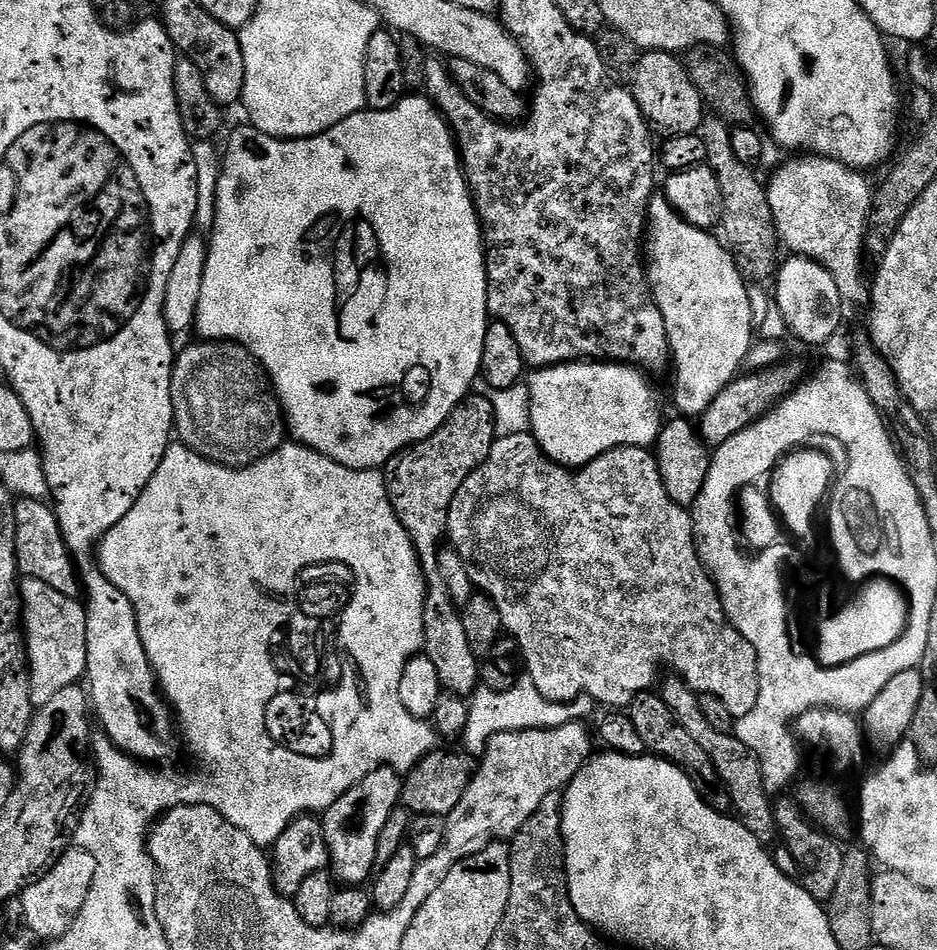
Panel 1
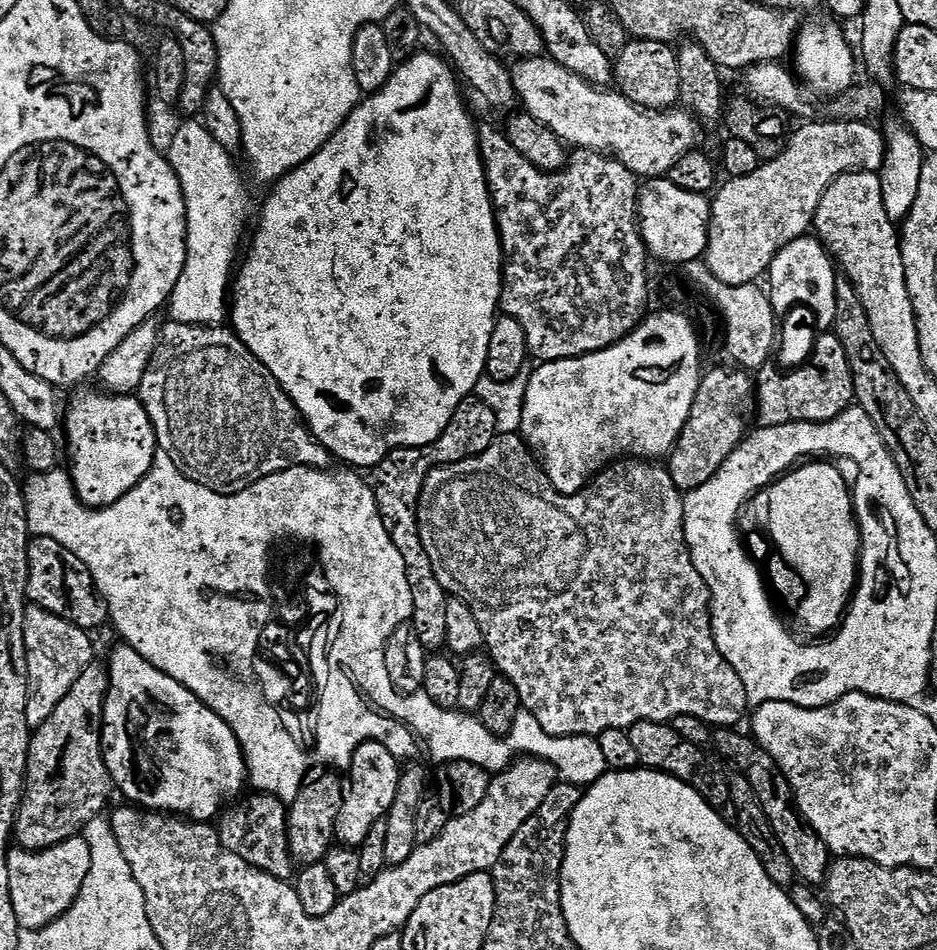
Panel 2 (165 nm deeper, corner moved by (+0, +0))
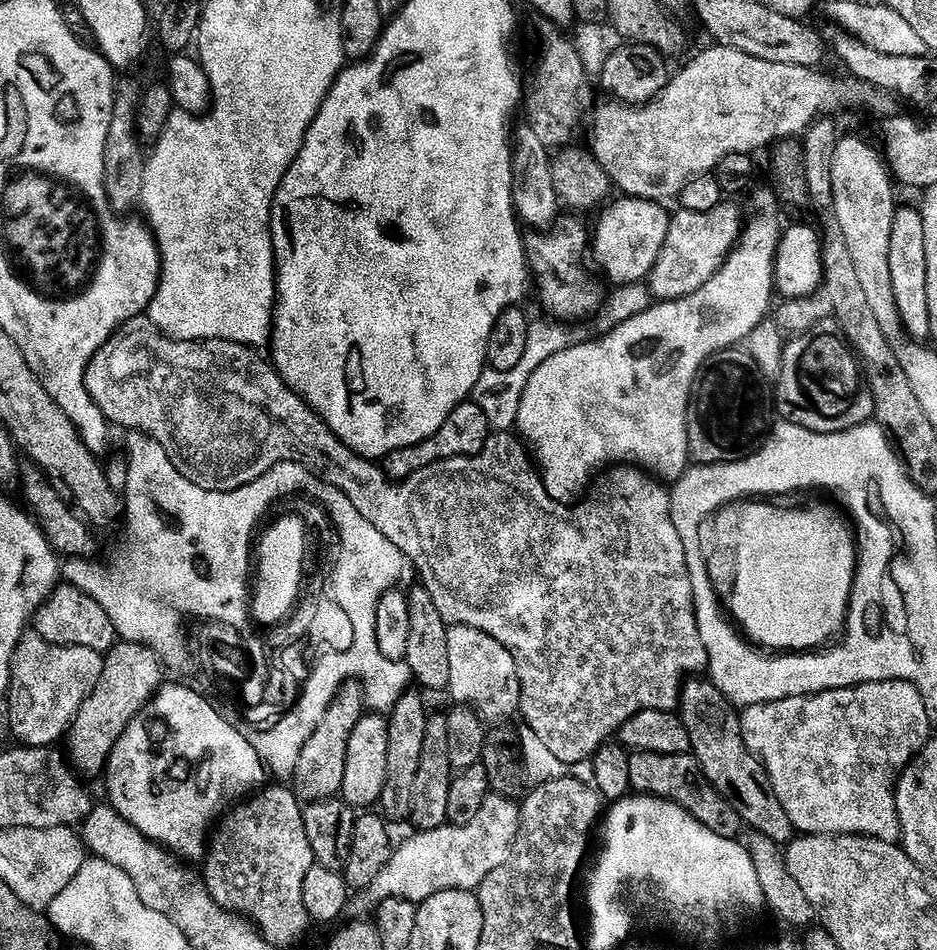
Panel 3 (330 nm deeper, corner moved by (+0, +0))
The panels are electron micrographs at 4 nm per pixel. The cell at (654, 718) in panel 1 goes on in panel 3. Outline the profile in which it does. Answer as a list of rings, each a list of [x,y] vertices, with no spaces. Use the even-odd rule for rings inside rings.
[[[633,751],[630,755],[630,782],[633,793],[661,796],[664,800],[675,801],[719,836],[739,837],[740,828],[745,827],[740,809],[720,795],[720,791],[704,777],[704,771],[691,754],[683,756]]]

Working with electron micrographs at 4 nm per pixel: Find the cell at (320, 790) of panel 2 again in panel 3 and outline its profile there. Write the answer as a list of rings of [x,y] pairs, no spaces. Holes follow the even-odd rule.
[[[348,681],[340,688],[323,716],[322,722],[315,728],[314,734],[302,748],[294,777],[294,791],[305,805],[316,804],[340,796],[342,778],[346,775],[346,749],[350,735],[354,732],[366,712],[364,690],[359,681]]]

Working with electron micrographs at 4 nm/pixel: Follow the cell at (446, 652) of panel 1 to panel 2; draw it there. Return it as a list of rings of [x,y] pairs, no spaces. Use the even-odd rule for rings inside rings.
[[[469,398],[454,410],[452,421],[434,442],[421,448],[396,448],[374,469],[378,510],[386,526],[386,534],[390,534],[390,542],[398,546],[402,562],[406,562],[406,579],[410,581],[410,594],[414,594],[410,626],[414,634],[418,634],[418,642],[422,642],[422,646],[432,654],[439,653],[446,645],[446,606],[450,596],[432,564],[425,537],[420,534],[416,508],[420,504],[422,486],[435,468],[482,454],[495,442],[497,435],[494,410],[479,398]]]

